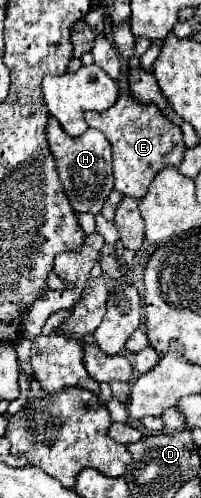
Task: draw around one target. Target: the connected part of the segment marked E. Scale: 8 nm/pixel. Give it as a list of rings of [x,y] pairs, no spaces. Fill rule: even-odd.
[[[121,96],[107,112],[87,112],[85,122],[101,130],[111,142],[113,150],[113,178],[115,190],[135,200],[147,194],[153,176],[167,166],[177,166],[185,154],[181,128],[159,112],[155,104],[139,104],[131,96]]]

